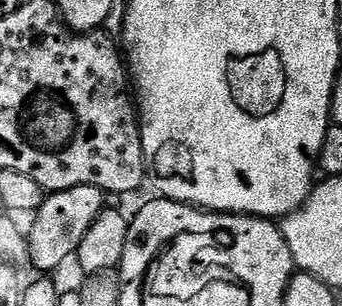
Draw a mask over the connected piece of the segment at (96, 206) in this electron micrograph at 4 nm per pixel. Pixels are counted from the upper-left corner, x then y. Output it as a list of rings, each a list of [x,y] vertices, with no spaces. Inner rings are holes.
[[[93,185],[70,187],[66,191],[48,193],[40,204],[38,212],[31,218],[32,230],[27,230],[28,260],[31,268],[41,269],[41,274],[48,275],[64,260],[71,258],[76,248],[82,243],[82,235],[90,229],[90,223],[98,219],[98,215],[106,207],[106,194],[103,189]]]

